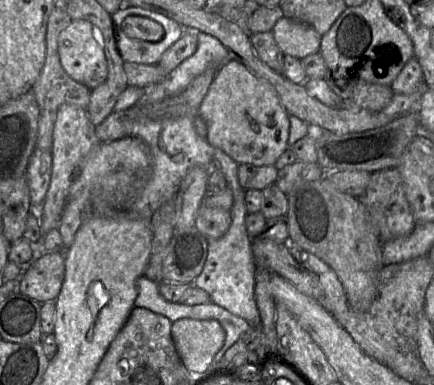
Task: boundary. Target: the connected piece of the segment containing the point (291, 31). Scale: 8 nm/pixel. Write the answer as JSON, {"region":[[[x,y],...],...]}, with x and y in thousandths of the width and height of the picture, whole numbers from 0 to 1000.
{"region":[[[652,44],[636,57],[627,86],[652,143],[696,156],[737,132],[742,91],[710,62]]]}

